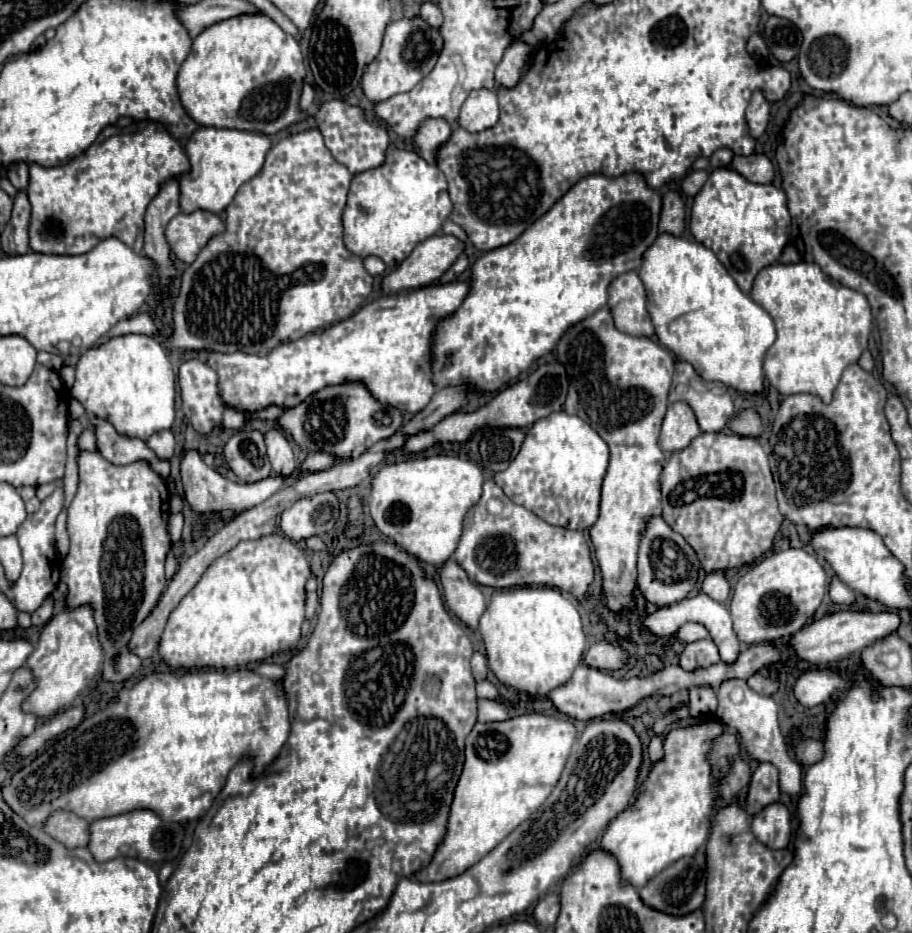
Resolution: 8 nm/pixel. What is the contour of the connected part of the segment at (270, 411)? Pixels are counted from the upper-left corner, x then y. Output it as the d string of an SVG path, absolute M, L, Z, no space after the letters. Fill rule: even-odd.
M269 404L269 406L261 408L261 410L255 410L255 412L245 412L245 418L249 418L249 420L255 420L255 418L259 418L259 420L277 420L277 418L279 418L285 410L287 410L285 406Z

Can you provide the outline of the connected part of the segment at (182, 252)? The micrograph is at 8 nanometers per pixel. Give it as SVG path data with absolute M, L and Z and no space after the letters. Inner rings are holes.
M195 210L191 214L179 212L167 224L165 236L173 254L185 264L191 264L199 256L199 250L203 250L215 234L223 234L223 230L225 222L217 214Z

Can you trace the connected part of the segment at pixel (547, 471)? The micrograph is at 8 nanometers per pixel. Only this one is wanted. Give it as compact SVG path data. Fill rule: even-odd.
M565 410L555 412L547 418L537 420L527 432L517 458L509 464L507 470L495 474L495 482L501 486L505 496L515 504L531 510L545 522L561 526L567 530L589 530L599 518L599 500L601 500L601 482L609 466L609 446L603 438L579 416L565 414Z

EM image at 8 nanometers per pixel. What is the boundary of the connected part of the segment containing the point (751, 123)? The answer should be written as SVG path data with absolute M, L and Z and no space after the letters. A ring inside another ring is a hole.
M755 92L751 96L751 102L745 112L745 120L747 120L747 130L753 138L759 138L765 132L767 122L769 122L769 108L771 104L763 98L761 92Z

